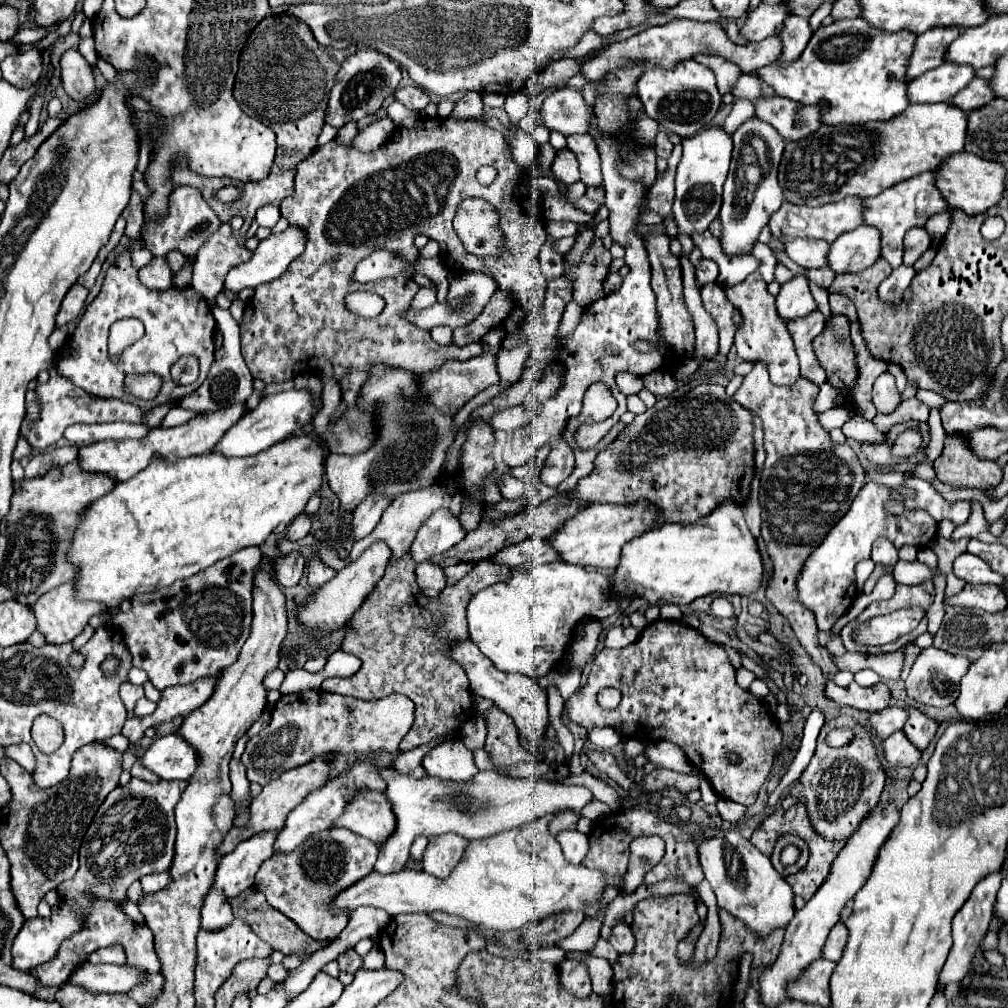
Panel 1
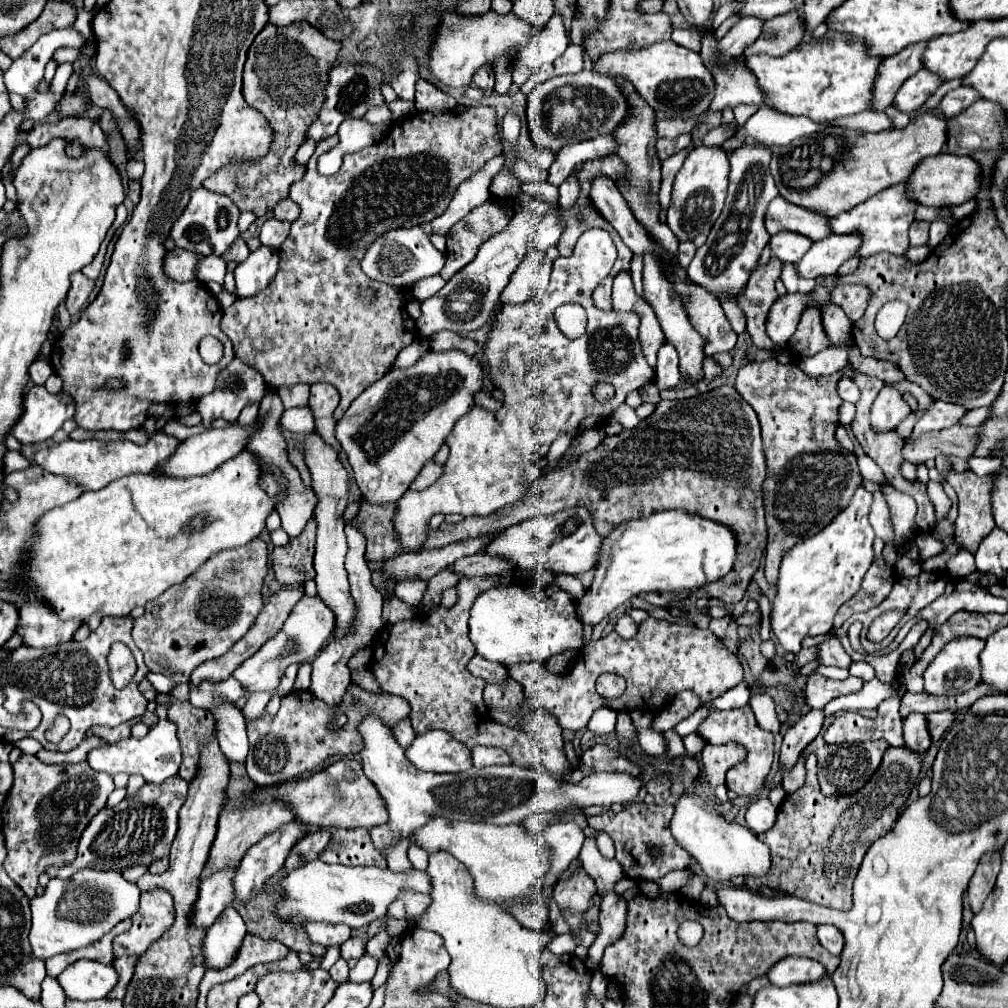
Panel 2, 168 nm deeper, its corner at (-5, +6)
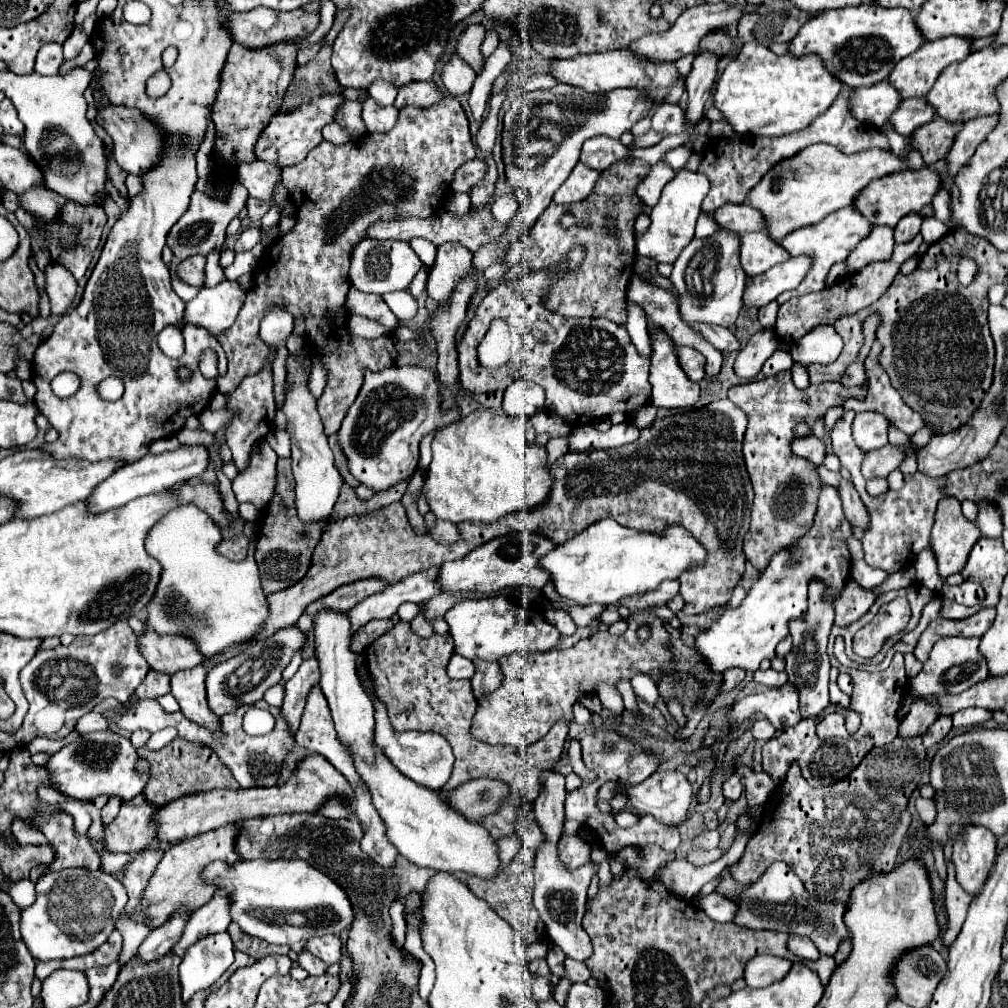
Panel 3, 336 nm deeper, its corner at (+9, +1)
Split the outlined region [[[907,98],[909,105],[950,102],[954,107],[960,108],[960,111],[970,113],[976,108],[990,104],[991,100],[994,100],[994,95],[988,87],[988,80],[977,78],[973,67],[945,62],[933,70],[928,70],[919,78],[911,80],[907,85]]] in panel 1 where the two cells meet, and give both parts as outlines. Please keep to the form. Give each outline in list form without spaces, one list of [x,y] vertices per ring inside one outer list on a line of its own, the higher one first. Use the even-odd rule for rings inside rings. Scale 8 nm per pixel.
[[[946,62],[940,64],[908,83],[909,105],[950,102],[974,77],[976,76],[973,67]]]
[[[974,77],[960,92],[957,92],[950,100],[950,104],[960,108],[960,111],[970,113],[976,108],[990,104],[991,100],[994,100],[994,95],[988,87],[988,80]]]

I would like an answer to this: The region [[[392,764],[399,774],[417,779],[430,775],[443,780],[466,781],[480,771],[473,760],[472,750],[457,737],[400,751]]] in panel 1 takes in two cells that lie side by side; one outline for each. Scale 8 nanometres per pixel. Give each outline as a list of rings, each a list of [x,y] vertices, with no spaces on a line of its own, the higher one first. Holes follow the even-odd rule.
[[[448,738],[422,756],[421,766],[427,775],[443,780],[466,781],[479,772],[473,760],[473,752],[461,739]]]
[[[434,741],[427,745],[421,745],[410,751],[400,751],[399,756],[395,758],[392,767],[399,774],[411,775],[417,779],[427,776],[427,772],[421,766],[422,756],[427,754],[428,750],[434,746],[438,746],[441,742]]]

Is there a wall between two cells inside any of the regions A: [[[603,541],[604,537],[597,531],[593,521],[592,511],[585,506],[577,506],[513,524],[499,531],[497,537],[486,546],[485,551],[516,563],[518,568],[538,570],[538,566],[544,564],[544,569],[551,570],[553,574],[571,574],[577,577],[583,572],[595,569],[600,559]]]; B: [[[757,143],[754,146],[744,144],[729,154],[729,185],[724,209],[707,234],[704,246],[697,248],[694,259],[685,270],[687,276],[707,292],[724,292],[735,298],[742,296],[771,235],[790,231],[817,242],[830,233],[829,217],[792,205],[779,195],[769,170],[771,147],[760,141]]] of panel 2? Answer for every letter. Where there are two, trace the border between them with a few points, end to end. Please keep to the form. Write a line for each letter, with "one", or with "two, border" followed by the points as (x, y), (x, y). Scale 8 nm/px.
A: one
B: two, border (778, 195), (768, 203), (764, 210), (764, 228), (770, 235)

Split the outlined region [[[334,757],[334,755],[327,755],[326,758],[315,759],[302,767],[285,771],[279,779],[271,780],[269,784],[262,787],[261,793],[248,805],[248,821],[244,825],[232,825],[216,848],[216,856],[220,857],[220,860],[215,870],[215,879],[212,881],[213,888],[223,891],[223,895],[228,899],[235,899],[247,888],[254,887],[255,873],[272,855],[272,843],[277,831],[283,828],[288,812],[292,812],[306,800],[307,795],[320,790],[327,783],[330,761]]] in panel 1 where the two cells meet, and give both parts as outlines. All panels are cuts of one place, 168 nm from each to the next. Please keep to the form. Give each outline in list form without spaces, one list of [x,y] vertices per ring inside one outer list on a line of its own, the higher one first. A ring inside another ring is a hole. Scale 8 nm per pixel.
[[[327,755],[326,758],[315,759],[302,767],[298,767],[283,772],[279,779],[271,780],[269,784],[262,787],[261,793],[251,800],[248,805],[249,819],[244,825],[232,825],[229,832],[220,841],[219,847],[216,848],[216,856],[222,857],[233,852],[239,843],[252,839],[255,835],[262,835],[262,832],[279,831],[283,828],[288,812],[292,812],[295,807],[306,800],[307,795],[311,792],[320,790],[327,783],[330,771],[330,761],[334,755]]]
[[[276,831],[262,832],[236,846],[235,850],[220,857],[212,887],[223,891],[228,899],[235,899],[247,888],[254,887],[255,873],[272,855]]]

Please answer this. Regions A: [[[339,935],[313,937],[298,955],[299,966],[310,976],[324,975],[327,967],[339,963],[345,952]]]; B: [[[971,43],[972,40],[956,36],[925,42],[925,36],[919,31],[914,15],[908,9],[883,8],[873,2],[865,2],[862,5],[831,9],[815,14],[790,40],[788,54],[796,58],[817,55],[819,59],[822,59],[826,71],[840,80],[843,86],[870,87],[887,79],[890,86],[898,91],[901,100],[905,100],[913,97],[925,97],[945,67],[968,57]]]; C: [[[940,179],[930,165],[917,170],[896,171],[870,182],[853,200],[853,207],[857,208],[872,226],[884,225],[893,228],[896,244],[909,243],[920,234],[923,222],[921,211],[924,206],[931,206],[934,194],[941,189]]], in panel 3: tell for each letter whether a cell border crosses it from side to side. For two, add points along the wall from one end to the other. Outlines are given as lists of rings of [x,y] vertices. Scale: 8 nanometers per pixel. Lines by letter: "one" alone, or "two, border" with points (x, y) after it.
A: two, border (305, 948), (317, 956), (329, 965)
B: two, border (925, 43), (900, 59), (886, 76), (887, 78)
C: two, border (920, 214), (906, 214), (893, 228)

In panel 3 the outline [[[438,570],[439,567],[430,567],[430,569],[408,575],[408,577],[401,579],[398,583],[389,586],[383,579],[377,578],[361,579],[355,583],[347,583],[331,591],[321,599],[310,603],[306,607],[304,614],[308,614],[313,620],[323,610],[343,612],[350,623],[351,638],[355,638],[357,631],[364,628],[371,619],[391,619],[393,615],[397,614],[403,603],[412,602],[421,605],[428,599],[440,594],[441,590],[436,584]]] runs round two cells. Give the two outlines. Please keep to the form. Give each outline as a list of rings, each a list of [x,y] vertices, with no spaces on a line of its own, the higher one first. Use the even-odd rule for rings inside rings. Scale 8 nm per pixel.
[[[430,567],[408,575],[404,579],[389,585],[379,593],[374,593],[356,603],[356,606],[343,614],[350,623],[351,638],[355,638],[358,630],[364,628],[371,619],[391,619],[406,602],[423,604],[441,593],[436,584],[439,567]]]
[[[377,578],[361,579],[355,583],[347,583],[321,599],[310,603],[304,614],[308,614],[313,620],[323,610],[344,612],[356,606],[356,603],[360,603],[366,597],[384,590],[385,587],[387,587],[386,582]]]

